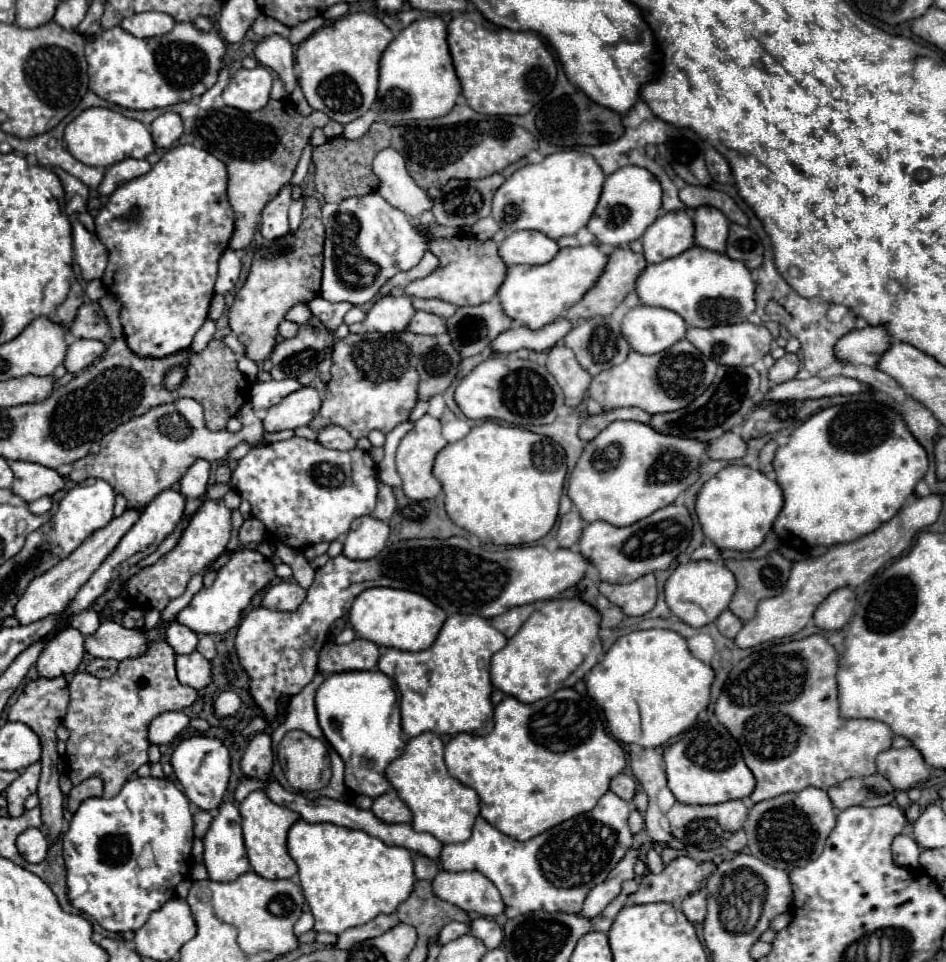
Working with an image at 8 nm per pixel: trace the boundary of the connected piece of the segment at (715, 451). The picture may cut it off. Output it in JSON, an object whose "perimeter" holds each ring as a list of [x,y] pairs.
{"perimeter":[[[736,431],[716,437],[716,441],[710,441],[706,447],[708,459],[732,461],[732,459],[740,459],[744,453],[746,453],[746,443],[742,441],[742,437]]]}

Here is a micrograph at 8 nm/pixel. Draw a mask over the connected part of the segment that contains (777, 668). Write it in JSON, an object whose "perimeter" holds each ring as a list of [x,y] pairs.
{"perimeter":[[[810,635],[800,641],[788,641],[756,651],[732,667],[716,701],[714,715],[740,743],[742,757],[756,777],[756,787],[750,793],[752,803],[760,803],[784,793],[798,793],[810,785],[826,791],[844,779],[876,773],[874,759],[880,751],[890,749],[894,733],[880,721],[842,719],[838,715],[836,661],[836,649],[822,635]]]}

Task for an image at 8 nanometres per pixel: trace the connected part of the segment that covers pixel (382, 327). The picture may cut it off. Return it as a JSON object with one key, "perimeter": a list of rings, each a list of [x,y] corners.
{"perimeter":[[[384,295],[378,297],[366,313],[362,323],[350,325],[352,333],[366,333],[366,331],[384,331],[384,333],[400,333],[406,331],[408,321],[412,319],[412,303],[404,295]]]}

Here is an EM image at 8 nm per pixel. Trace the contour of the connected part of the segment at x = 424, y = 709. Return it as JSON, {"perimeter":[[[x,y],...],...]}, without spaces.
{"perimeter":[[[450,615],[434,645],[410,653],[410,651],[398,651],[398,649],[386,649],[384,655],[378,659],[378,669],[394,679],[400,691],[400,713],[402,713],[402,731],[408,737],[416,737],[424,731],[434,731],[436,735],[456,735],[456,733],[470,733],[470,735],[488,735],[494,729],[492,719],[492,685],[490,685],[490,659],[496,651],[500,651],[506,645],[506,637],[496,631],[484,617],[476,615]]]}

